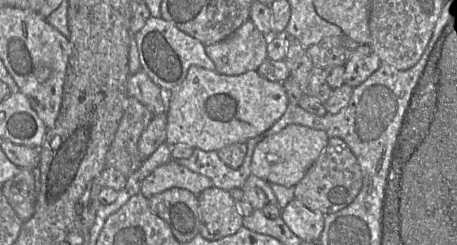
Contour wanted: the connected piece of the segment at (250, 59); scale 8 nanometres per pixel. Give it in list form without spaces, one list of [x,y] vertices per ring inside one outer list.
[[[248,19],[229,37],[206,46],[206,53],[215,64],[215,71],[223,75],[241,75],[257,71],[266,60],[269,36],[263,34]]]

